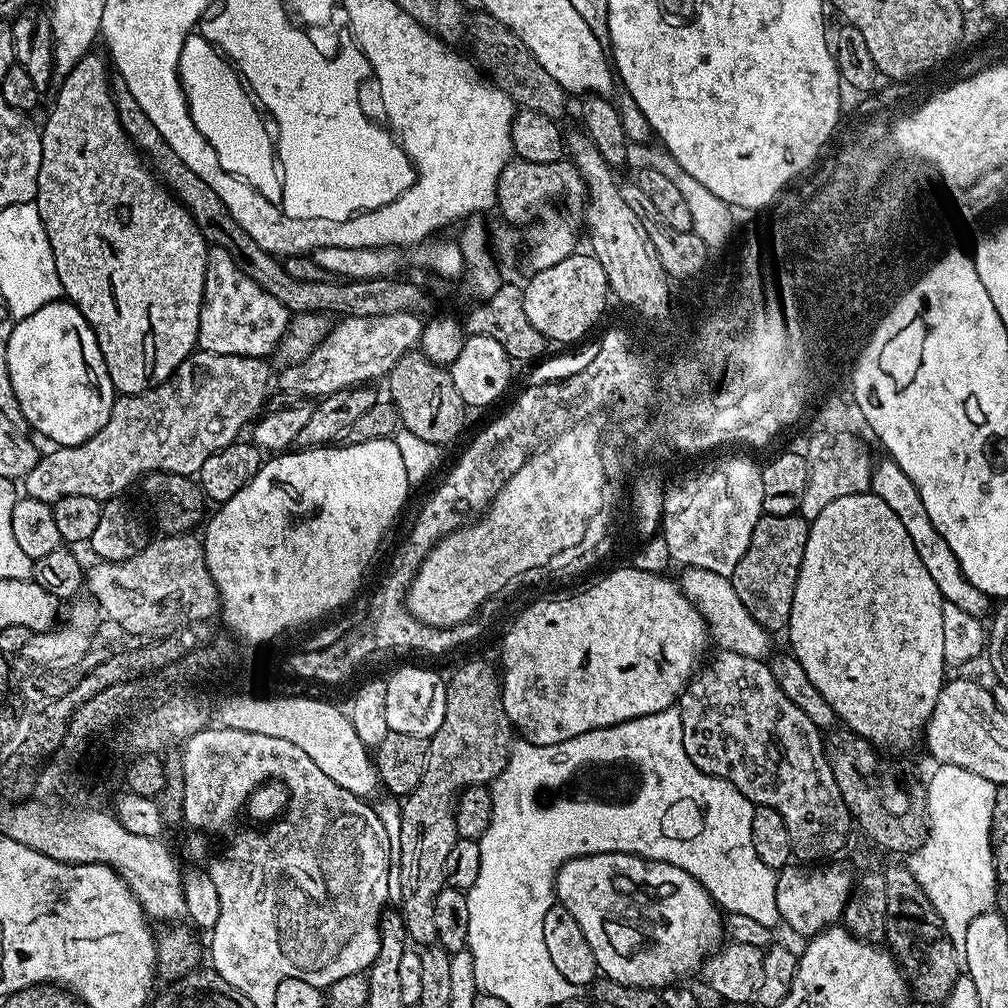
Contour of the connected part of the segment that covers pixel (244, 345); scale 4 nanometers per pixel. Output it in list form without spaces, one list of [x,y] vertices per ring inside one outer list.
[[[212,248],[209,251],[198,341],[203,351],[268,358],[280,347],[280,339],[287,336],[289,323],[288,308],[247,276],[226,250]]]

